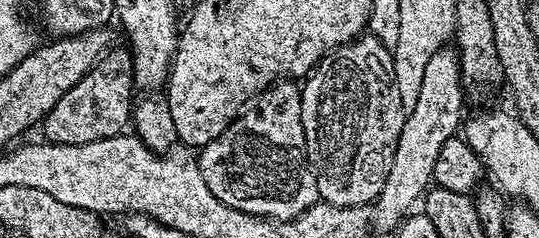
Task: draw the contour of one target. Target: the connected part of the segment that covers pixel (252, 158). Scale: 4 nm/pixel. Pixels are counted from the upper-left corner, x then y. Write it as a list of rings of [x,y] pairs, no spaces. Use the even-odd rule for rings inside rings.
[[[276,82],[262,92],[246,110],[236,115],[213,142],[198,152],[202,182],[221,202],[235,210],[266,216],[272,221],[292,220],[317,202],[319,199],[319,190],[315,184],[317,176],[307,154],[307,138],[301,121],[302,104],[303,92],[298,82]]]

